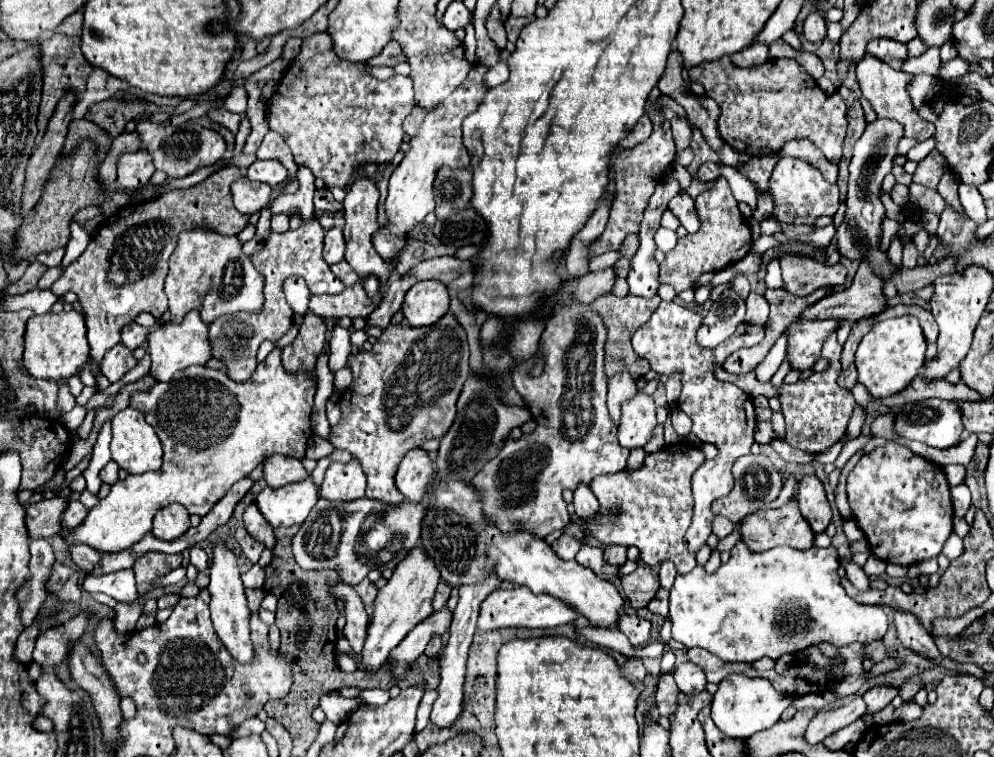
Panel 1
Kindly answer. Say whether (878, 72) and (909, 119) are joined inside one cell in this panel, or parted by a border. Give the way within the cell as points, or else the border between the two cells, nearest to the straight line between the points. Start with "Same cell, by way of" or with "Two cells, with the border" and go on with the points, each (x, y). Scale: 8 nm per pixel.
Same cell, by way of (883, 94), (892, 108)

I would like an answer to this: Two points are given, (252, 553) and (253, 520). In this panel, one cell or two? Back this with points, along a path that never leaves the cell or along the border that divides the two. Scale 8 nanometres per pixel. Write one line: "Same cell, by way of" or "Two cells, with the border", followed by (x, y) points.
Two cells, with the border (243, 526), (248, 531), (248, 534), (254, 540), (263, 544), (265, 548)

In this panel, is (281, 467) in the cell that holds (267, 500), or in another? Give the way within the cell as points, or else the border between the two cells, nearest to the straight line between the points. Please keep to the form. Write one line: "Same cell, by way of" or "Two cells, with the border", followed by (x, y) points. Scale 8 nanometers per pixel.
Two cells, with the border (264, 485), (271, 486), (272, 488), (281, 488), (282, 486), (292, 485), (296, 482), (303, 482), (304, 480), (307, 480), (310, 477)

